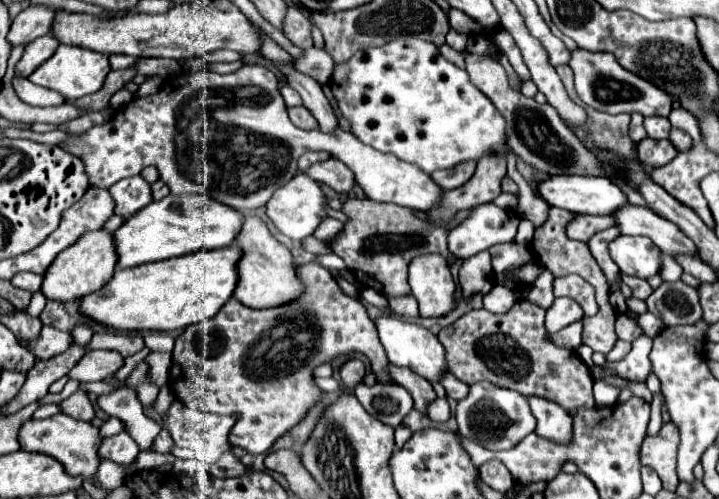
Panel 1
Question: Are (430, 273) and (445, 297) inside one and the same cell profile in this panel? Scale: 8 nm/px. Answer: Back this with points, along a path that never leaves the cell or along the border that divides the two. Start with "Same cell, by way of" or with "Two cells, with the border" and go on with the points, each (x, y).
Same cell, by way of (434, 286)

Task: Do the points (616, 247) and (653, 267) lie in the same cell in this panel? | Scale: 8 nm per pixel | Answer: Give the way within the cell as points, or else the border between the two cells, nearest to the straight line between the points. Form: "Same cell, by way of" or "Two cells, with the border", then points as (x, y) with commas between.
Same cell, by way of (635, 255)

